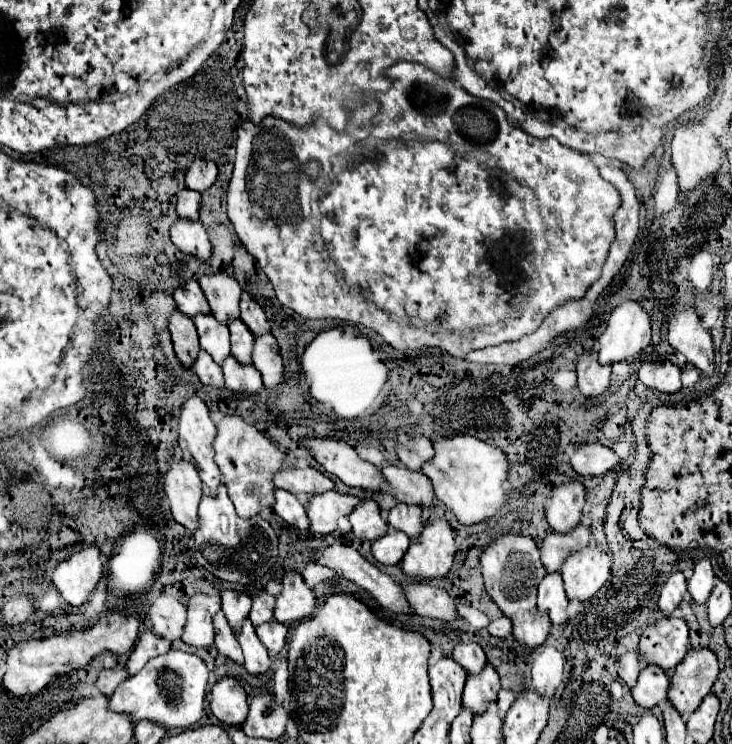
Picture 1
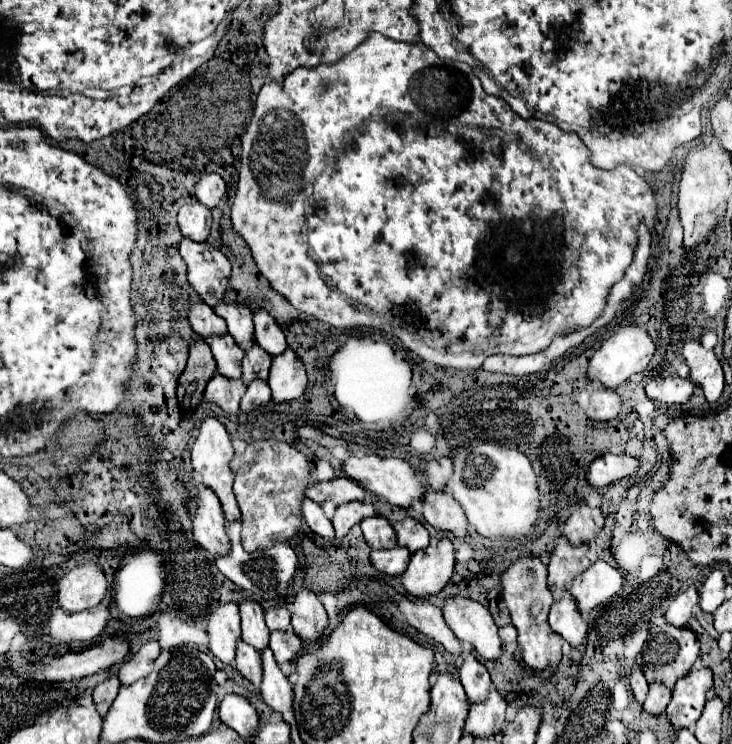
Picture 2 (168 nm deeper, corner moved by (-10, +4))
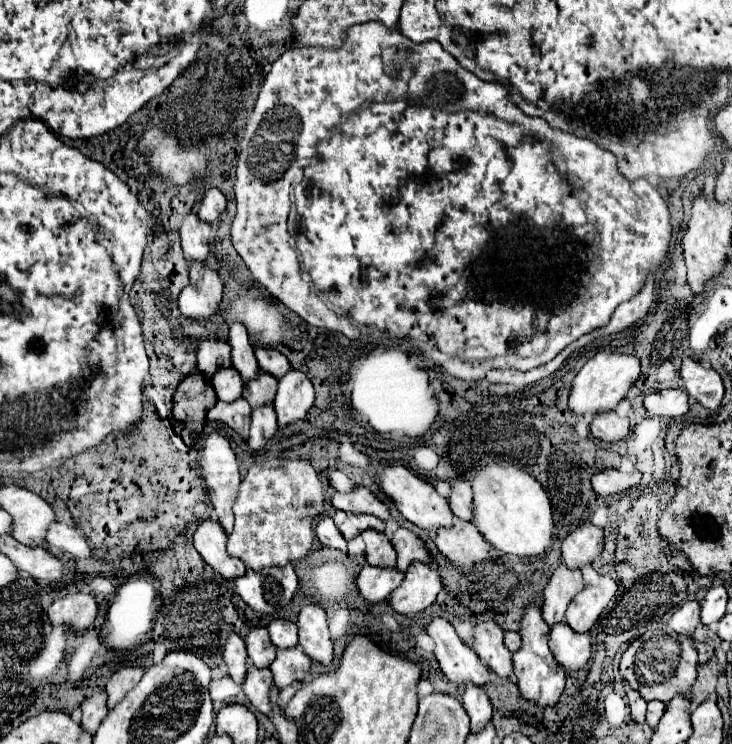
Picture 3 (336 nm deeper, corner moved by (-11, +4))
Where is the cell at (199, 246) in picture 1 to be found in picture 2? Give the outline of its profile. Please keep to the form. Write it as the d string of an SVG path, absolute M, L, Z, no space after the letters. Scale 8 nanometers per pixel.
M183 238L179 254L189 270L189 284L209 306L215 306L225 292L231 274L229 258L209 242L191 242Z

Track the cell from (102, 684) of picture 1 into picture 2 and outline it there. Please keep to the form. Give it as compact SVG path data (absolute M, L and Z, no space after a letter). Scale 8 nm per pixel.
M109 676L105 682L101 682L101 684L95 686L93 700L95 700L97 710L99 710L101 716L105 716L105 714L109 712L115 696L117 696L117 692L119 692L119 688L121 688L121 682L119 682L117 676Z

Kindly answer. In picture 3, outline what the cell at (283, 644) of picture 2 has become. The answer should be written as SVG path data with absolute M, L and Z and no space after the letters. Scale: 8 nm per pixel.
M298 646L290 650L278 650L278 656L270 666L278 690L294 682L306 680L306 676L310 674L310 668L312 668L312 660Z

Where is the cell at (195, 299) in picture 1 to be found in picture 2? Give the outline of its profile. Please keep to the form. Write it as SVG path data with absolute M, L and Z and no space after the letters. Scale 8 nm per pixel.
M203 300L193 304L193 308L189 312L189 322L191 322L193 330L197 332L197 336L201 336L201 338L209 338L213 334L225 334L227 332L225 320L221 316L217 316L211 306L203 304Z

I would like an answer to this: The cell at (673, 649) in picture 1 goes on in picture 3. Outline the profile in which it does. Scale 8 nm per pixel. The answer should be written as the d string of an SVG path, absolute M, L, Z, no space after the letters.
M662 632L658 636L636 640L628 646L620 660L620 676L630 684L632 690L638 690L646 702L660 700L668 704L678 694L688 694L696 682L698 652L692 648L688 636L678 636L674 632Z

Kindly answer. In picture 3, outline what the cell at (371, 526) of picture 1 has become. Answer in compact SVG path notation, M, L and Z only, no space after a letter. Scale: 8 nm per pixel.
M366 530L362 534L366 542L366 562L370 566L380 566L380 568L394 568L396 566L396 552L386 538L386 534L376 532L376 530Z

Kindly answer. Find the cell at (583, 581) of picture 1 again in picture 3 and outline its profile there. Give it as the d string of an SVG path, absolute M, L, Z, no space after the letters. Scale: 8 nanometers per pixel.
M602 576L598 586L586 586L568 606L566 622L574 632L590 632L598 616L616 596L616 582L610 576Z

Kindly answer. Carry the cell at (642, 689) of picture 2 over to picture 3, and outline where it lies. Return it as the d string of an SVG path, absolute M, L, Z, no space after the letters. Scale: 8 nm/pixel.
M628 690L628 706L630 706L630 714L632 714L632 722L642 724L644 716L646 716L646 702L640 698L640 694L636 694L636 690Z

